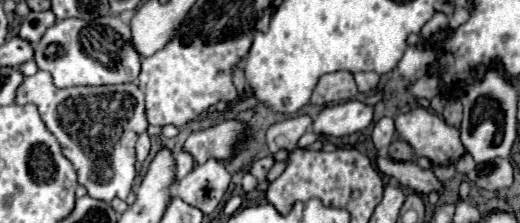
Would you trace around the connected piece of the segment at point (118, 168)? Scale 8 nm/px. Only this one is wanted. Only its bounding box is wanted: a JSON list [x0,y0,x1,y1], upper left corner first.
[16,72,148,202]

